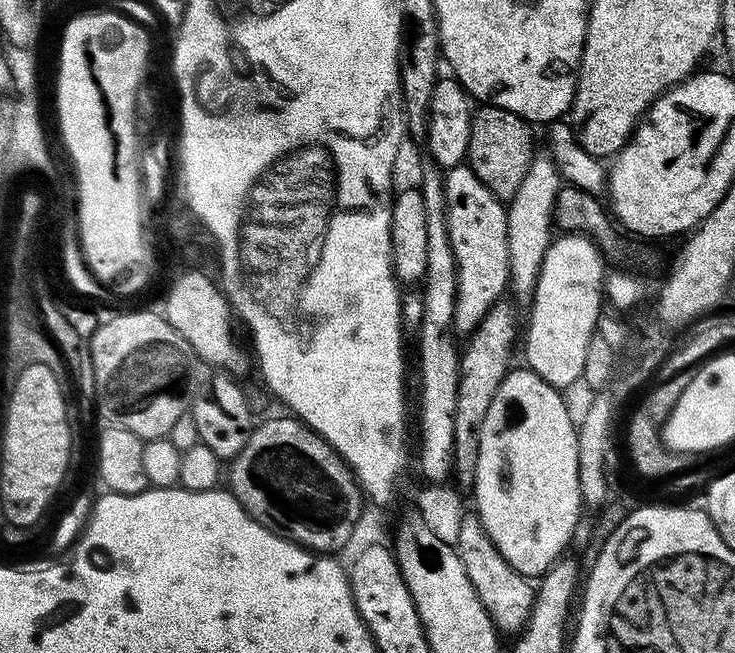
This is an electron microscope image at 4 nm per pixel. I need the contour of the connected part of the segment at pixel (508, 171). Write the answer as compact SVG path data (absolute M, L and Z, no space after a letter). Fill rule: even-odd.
M494 104L480 106L473 111L466 163L501 201L511 201L530 171L534 155L531 130L527 120Z

